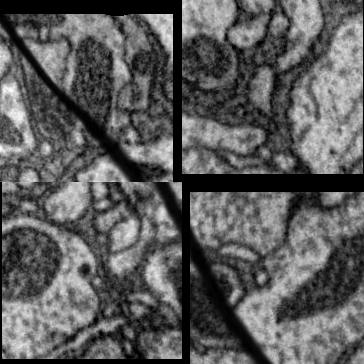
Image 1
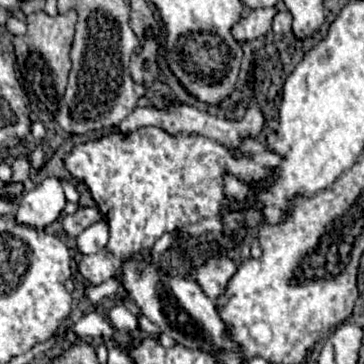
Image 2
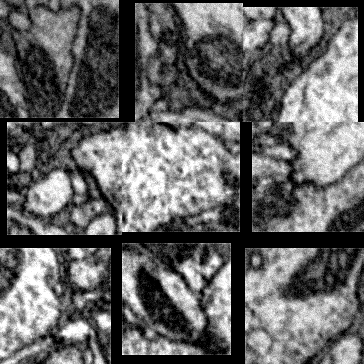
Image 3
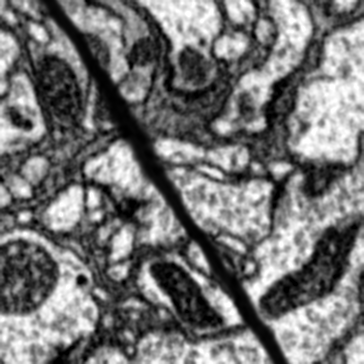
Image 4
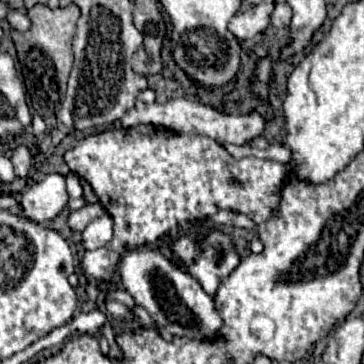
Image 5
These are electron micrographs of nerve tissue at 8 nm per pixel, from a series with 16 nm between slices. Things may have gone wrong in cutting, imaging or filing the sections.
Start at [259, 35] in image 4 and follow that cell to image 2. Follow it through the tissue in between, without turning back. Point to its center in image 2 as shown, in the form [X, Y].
[282, 25]

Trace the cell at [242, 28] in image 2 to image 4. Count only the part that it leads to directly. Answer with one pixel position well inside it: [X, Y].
[229, 47]

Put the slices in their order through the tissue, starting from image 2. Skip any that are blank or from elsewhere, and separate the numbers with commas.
2, 3, 5, 1, 4

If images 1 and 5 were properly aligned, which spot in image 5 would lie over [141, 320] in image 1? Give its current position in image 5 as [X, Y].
[117, 318]

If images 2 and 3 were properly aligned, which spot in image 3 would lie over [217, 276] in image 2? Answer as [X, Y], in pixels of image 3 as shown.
[203, 271]

